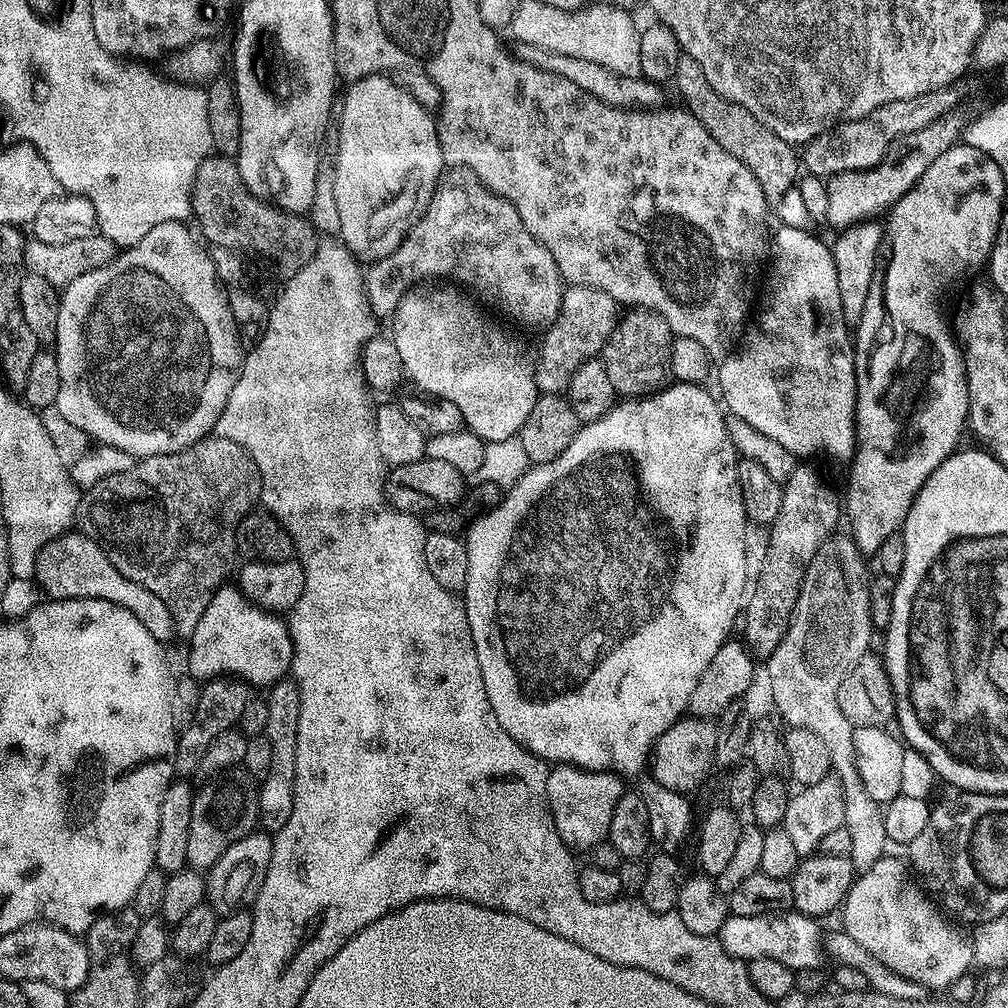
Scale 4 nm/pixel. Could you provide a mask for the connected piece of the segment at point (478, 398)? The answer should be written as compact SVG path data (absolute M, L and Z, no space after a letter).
M436 288L433 292L420 292L424 290L412 290L403 295L400 305L396 308L396 317L392 320L392 332L390 338L396 343L398 354L402 354L402 366L404 367L404 375L415 387L421 392L429 392L431 396L438 398L447 398L449 402L454 402L454 406L458 406L458 410L462 410L462 418L464 419L467 431L478 434L478 438L482 438L485 442L493 444L494 442L502 442L503 440L511 440L519 433L520 428L526 422L526 418L530 418L530 410L534 410L534 402L538 395L536 391L536 369L533 361L524 357L524 352L520 348L516 348L516 344L504 332L491 332L488 324L482 317L476 313L476 308L463 296L465 293L451 292L448 288Z

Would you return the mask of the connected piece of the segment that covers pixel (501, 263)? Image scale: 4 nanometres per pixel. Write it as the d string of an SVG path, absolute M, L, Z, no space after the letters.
M463 166L441 179L428 210L408 229L401 244L369 268L366 280L371 291L397 294L423 285L423 280L436 280L452 272L465 289L492 292L493 302L504 304L505 314L514 323L539 330L547 329L558 318L566 287L550 250L522 226L518 210L506 198L495 196Z

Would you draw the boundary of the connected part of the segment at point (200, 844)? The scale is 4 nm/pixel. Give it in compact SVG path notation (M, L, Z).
M243 766L230 768L213 775L209 784L199 785L194 798L194 818L190 818L190 839L186 845L187 867L189 869L208 870L218 862L222 854L239 839L257 831L260 819L260 785L257 777L251 776Z

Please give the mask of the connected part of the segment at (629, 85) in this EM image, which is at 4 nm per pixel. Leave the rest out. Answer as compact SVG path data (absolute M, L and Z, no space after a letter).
M517 43L514 48L515 55L525 60L530 66L538 70L546 70L550 74L558 74L558 78L566 78L578 86L578 90L586 90L590 98L598 98L611 108L623 108L625 110L656 110L661 107L664 100L665 89L658 84L651 84L643 76L627 76L626 74L614 74L614 70L606 70L606 66L598 66L598 62L589 62L582 58L569 58L566 54L550 54L548 50L542 50L529 44Z

